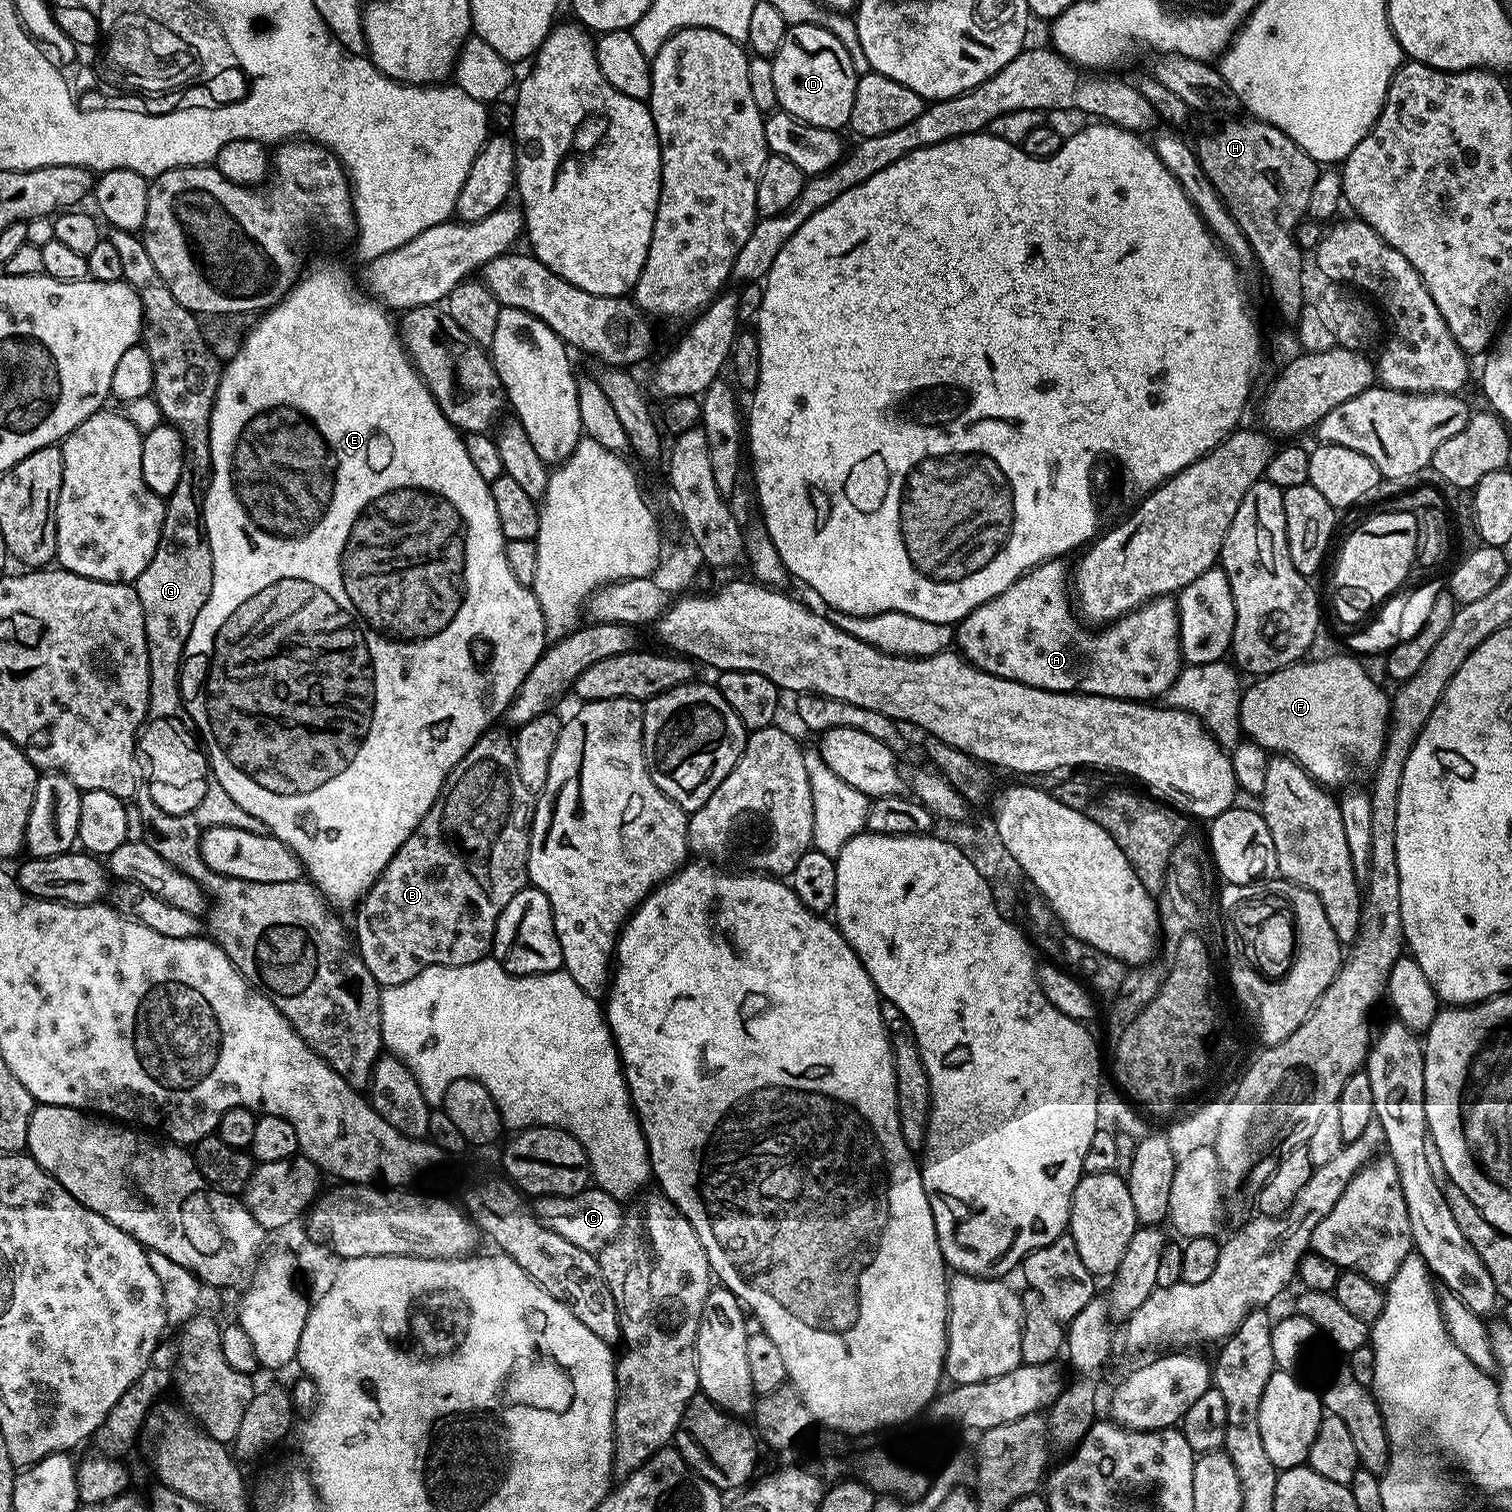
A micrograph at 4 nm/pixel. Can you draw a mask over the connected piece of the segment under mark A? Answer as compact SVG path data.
M1057 558L1048 560L1046 563L1038 565L1037 568L1032 568L1028 572L1025 572L1024 575L1019 576L1009 588L1002 590L1002 594L990 598L982 606L974 609L966 619L955 625L954 644L958 649L959 655L969 660L975 668L981 668L983 672L989 672L998 678L1017 680L1026 686L1041 688L1047 692L1070 692L1086 696L1112 696L1115 700L1135 700L1137 702L1151 701L1153 699L1151 696L1163 697L1168 691L1168 688L1178 678L1182 669L1180 623L1178 622L1178 614L1176 613L1176 600L1172 596L1160 596L1157 600L1149 600L1141 608L1135 608L1134 611L1127 612L1120 619L1103 625L1099 630L1089 630L1081 623L1077 613L1070 607L1070 568L1069 565L1067 568L1064 563L1065 561L1063 559Z

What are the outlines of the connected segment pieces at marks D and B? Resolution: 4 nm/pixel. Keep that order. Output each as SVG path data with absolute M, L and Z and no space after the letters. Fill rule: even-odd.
M820 24L789 26L771 61L776 102L783 111L819 128L840 130L848 124L858 77L846 46L830 30Z
M496 731L485 732L452 768L430 811L355 909L355 947L366 970L384 988L410 982L430 966L466 966L485 959L491 953L496 923L506 902L528 884L528 830L534 794L522 784L516 769L513 737Z

